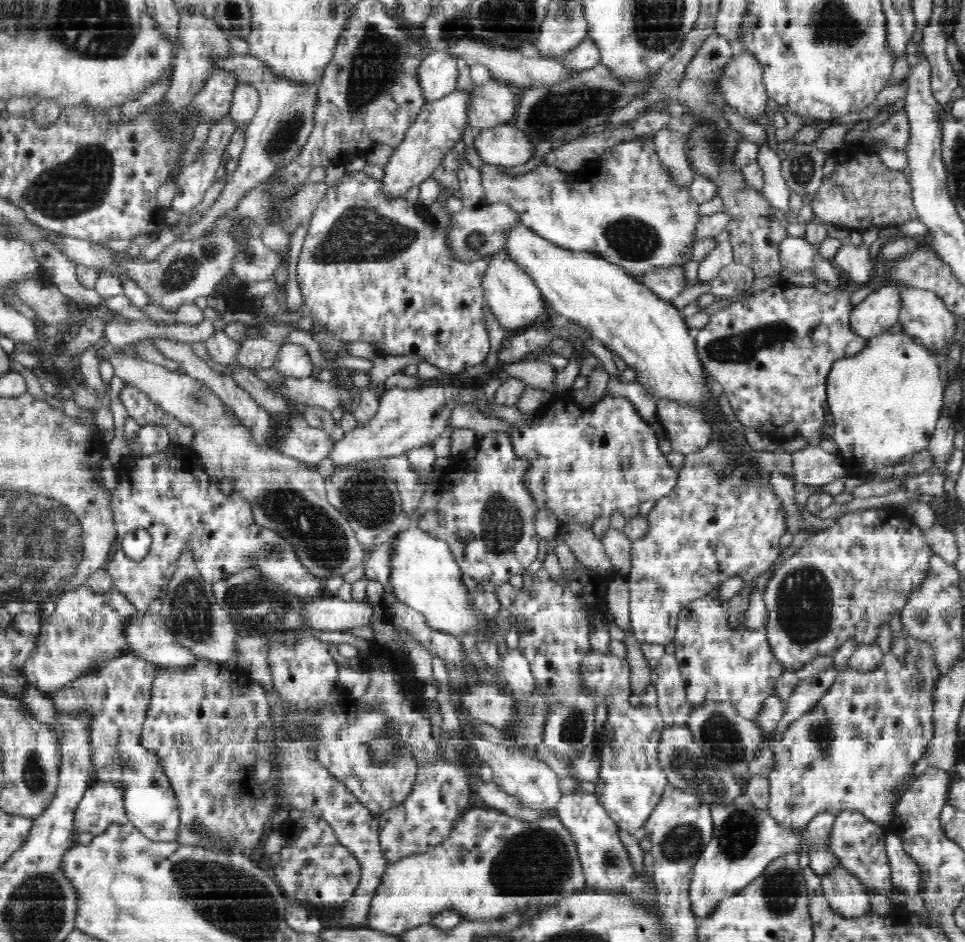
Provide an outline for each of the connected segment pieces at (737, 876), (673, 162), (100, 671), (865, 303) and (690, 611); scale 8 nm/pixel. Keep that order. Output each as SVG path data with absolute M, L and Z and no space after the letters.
M744 795L734 803L709 807L714 823L712 839L696 861L689 886L689 904L696 915L696 924L714 912L724 899L744 890L752 880L756 880L778 855L788 851L810 855L811 850L806 835L799 836L785 830L784 826L772 820L767 808L754 807Z
M662 128L653 136L654 145L662 166L670 171L676 185L686 186L694 180L696 171L690 168L685 154L682 134L674 130Z
M123 652L118 657L102 661L97 669L90 672L88 676L70 680L68 684L55 691L44 694L50 696L61 715L87 716L87 732L89 735L90 760L93 772L98 780L112 783L123 792L123 805L129 817L129 822L138 828L147 838L159 842L176 842L179 839L181 812L179 799L172 790L169 778L159 764L159 756L151 749L144 748L141 744L141 732L144 719L151 710L152 683L158 678L161 668L158 664L144 660L134 653Z
M880 282L872 293L853 307L849 316L852 331L865 339L888 332L897 322L900 290L899 284Z
M717 594L690 601L680 612L674 655L690 706L727 702L737 715L754 721L762 714L766 698L775 695L775 684L786 669L774 656L764 628L748 630L743 622L738 629L730 629L727 613L728 602Z

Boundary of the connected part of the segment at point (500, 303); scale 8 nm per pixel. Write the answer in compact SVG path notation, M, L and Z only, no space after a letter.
M502 249L492 256L481 282L485 304L498 319L505 331L529 328L540 322L548 313L547 301L536 283L520 265L510 259L508 251Z

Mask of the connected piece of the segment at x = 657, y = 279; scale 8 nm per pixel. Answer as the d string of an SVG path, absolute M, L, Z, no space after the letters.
M682 266L669 269L656 268L650 274L638 277L637 280L668 303L686 290L686 278Z

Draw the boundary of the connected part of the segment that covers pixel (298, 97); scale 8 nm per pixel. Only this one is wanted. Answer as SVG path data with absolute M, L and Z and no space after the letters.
M231 51L228 56L222 58L214 56L212 59L216 61L216 68L234 73L238 83L254 87L259 93L260 104L254 119L246 128L246 146L239 158L237 170L227 178L224 190L220 192L216 202L209 206L198 222L185 229L178 237L177 240L180 241L204 238L210 234L210 230L216 228L216 220L220 220L224 214L234 208L251 188L260 186L276 168L284 169L290 163L294 163L300 156L308 136L313 132L314 110L318 104L317 88L320 86L322 75L311 86L300 87L286 81L278 81L273 74L269 74L269 68L265 68L252 55L235 54Z

